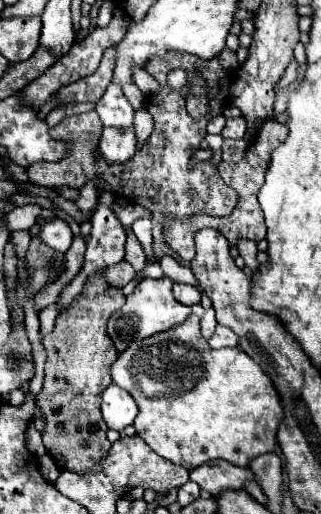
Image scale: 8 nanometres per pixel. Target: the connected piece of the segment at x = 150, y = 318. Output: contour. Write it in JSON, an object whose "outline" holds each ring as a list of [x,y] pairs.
{"outline":[[[167,276],[159,278],[159,280],[145,278],[135,286],[133,294],[127,296],[127,302],[121,306],[121,310],[117,310],[109,318],[109,324],[107,324],[107,334],[113,340],[117,352],[123,352],[131,342],[143,340],[147,336],[153,336],[161,330],[169,330],[169,328],[185,322],[185,318],[191,314],[191,308],[183,306],[181,302],[177,302],[173,298],[171,286],[173,286],[173,282]]]}

